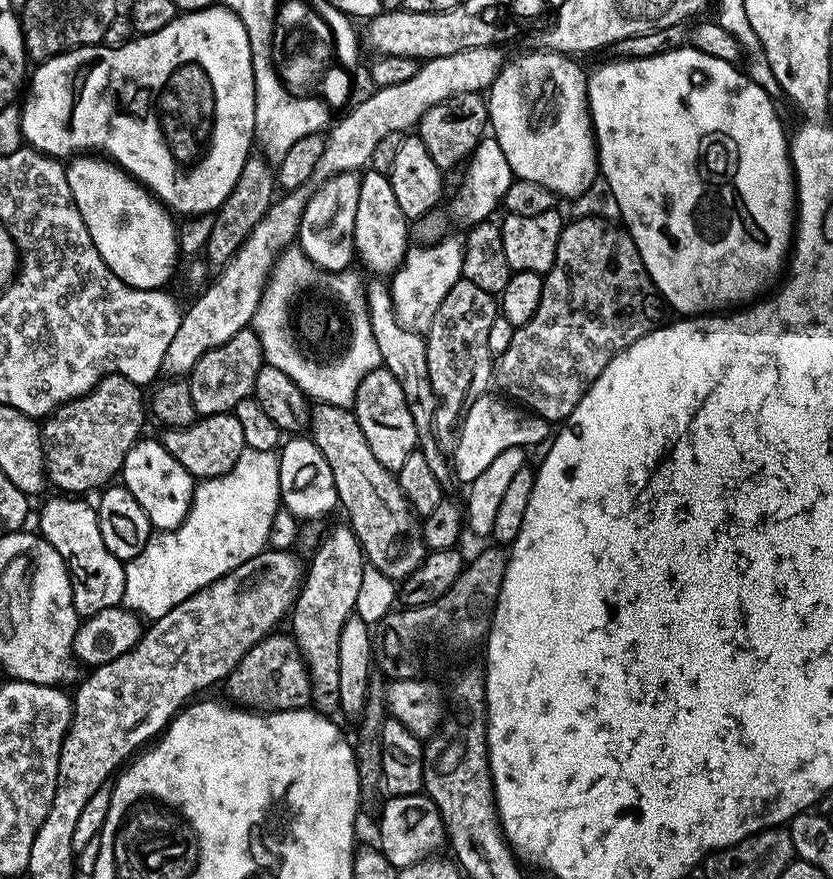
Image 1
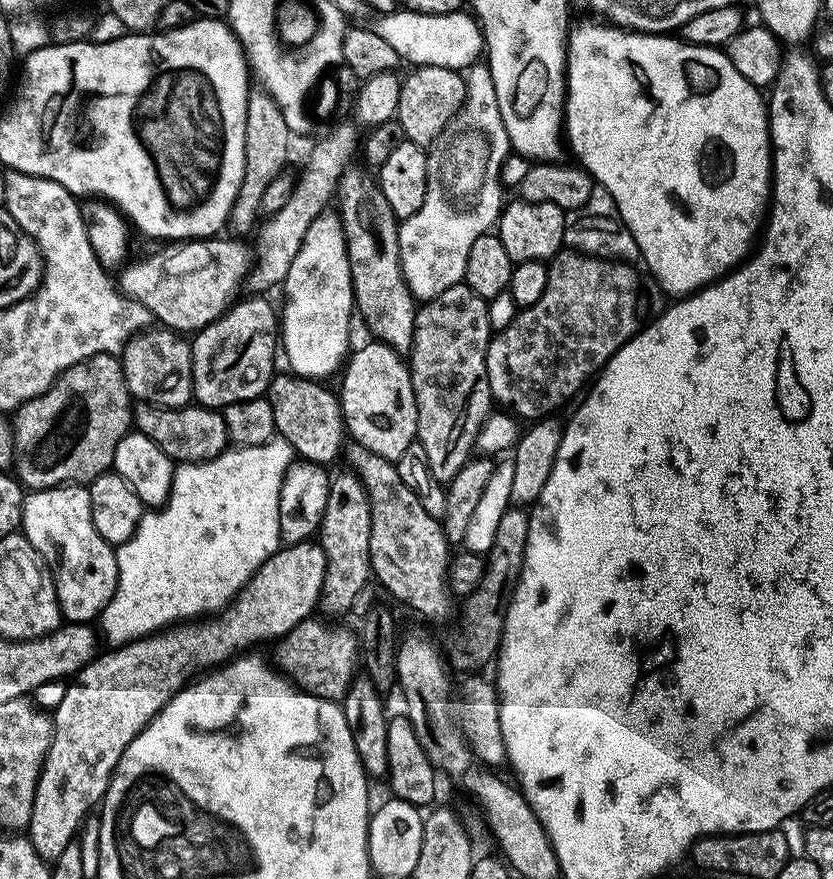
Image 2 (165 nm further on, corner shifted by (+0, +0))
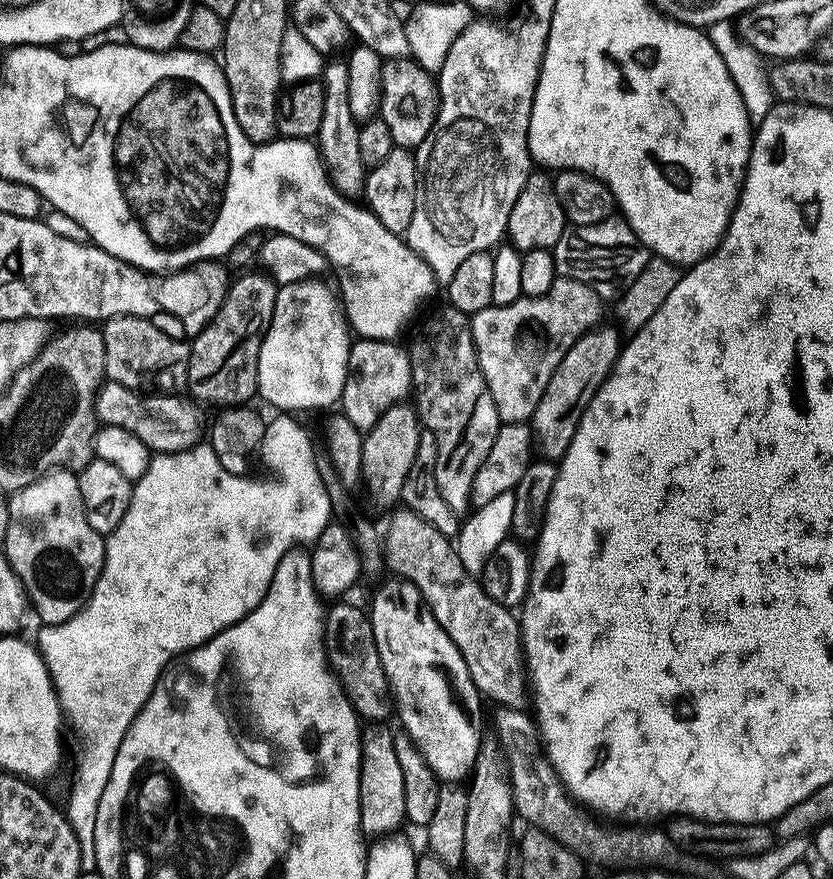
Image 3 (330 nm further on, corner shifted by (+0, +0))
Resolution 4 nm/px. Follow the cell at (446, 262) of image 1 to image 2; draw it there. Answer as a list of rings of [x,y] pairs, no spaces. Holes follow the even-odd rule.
[[[484,62],[474,63],[463,73],[463,78],[466,86],[464,105],[426,148],[426,198],[422,198],[418,214],[399,225],[400,265],[404,271],[404,281],[407,282],[412,295],[420,302],[432,300],[442,294],[442,290],[463,281],[470,246],[474,246],[479,236],[493,231],[502,211],[502,180],[497,173],[501,171],[501,162],[507,160],[510,155],[510,141],[504,119],[498,110],[494,78]]]

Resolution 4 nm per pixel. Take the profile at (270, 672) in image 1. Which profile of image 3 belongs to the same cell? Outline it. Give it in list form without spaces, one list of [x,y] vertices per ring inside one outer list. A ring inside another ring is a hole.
[[[336,602],[333,608],[326,612],[326,623],[323,635],[326,637],[327,647],[332,647],[330,668],[340,687],[348,693],[354,701],[354,707],[361,717],[368,722],[384,722],[389,718],[390,689],[388,679],[382,670],[382,662],[378,654],[378,646],[374,642],[374,634],[370,627],[369,617],[360,608],[352,604]]]

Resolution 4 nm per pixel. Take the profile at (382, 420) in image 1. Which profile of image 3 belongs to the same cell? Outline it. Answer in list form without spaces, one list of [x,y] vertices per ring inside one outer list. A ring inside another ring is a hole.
[[[357,339],[349,350],[347,375],[341,390],[339,407],[362,434],[367,434],[378,420],[411,393],[412,371],[408,353],[392,340]]]

